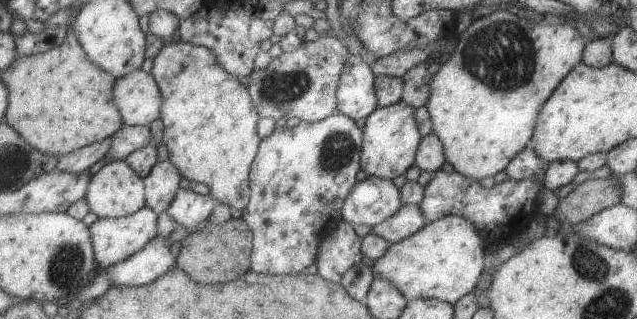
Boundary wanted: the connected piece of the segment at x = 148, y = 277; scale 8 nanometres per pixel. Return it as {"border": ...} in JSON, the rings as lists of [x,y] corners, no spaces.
{"border":[[[156,237],[127,261],[106,268],[112,279],[112,287],[142,287],[157,281],[162,275],[178,268],[179,254],[176,255],[168,239]]]}

